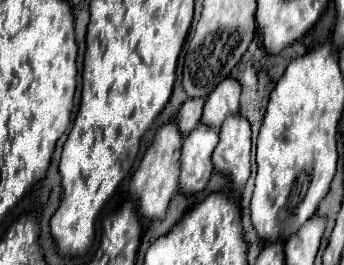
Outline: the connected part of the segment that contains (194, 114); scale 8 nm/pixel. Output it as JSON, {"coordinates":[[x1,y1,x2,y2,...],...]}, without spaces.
{"coordinates":[[188,99,180,111,178,111,178,127,180,133,186,137,192,129,198,127,202,119,202,109,204,109,204,99]]}

